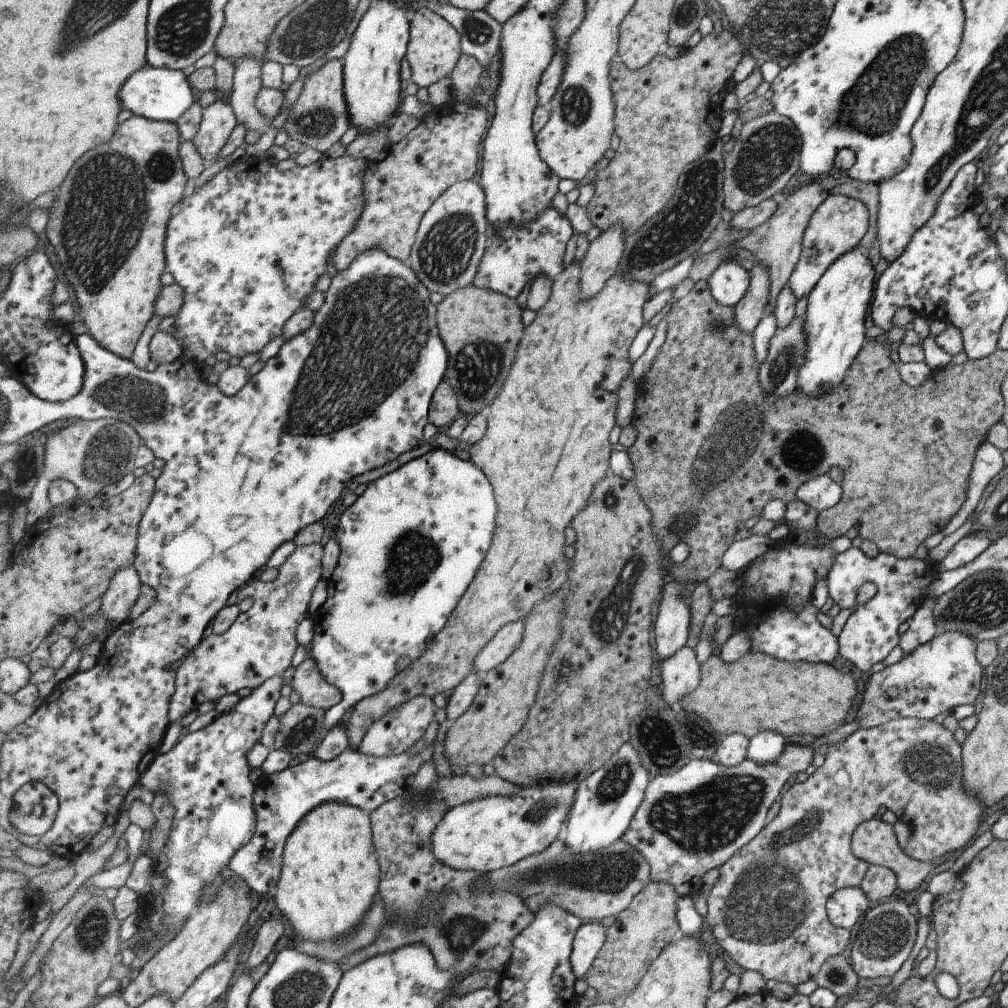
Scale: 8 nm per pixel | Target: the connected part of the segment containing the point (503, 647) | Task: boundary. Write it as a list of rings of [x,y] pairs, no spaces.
[[[526,618],[507,624],[497,632],[495,639],[477,656],[474,672],[486,675],[497,666],[501,666],[521,646],[526,632]]]

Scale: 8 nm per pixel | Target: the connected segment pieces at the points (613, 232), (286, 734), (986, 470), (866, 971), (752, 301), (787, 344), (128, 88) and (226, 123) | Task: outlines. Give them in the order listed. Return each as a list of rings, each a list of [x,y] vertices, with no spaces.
[[[611,228],[600,234],[581,262],[581,300],[595,298],[617,273],[626,242],[623,228]]]
[[[299,701],[280,717],[280,725],[271,749],[293,752],[295,757],[305,759],[311,756],[321,744],[325,730],[325,712],[321,708],[307,706]]]
[[[987,441],[980,443],[975,451],[973,464],[969,471],[969,486],[967,487],[965,502],[961,504],[961,508],[955,512],[955,516],[940,531],[943,536],[953,533],[971,516],[971,512],[979,504],[979,498],[981,498],[985,486],[991,482],[993,476],[999,474],[999,470],[1002,468],[1003,460],[1001,459],[1000,450],[997,450],[995,446],[991,446]]]
[[[899,898],[892,902],[885,900],[884,903],[869,908],[857,926],[859,930],[849,952],[856,976],[870,979],[891,977],[909,956],[916,937],[916,921],[909,912],[908,905]]]
[[[753,262],[749,272],[752,274],[752,286],[749,292],[733,307],[737,330],[745,334],[752,334],[759,320],[765,315],[764,309],[767,304],[767,292],[769,292],[769,276],[761,262]]]
[[[794,315],[785,328],[775,329],[767,346],[767,356],[759,366],[760,387],[767,394],[781,398],[789,396],[795,389],[795,370],[801,366],[805,352],[803,338],[803,320]]]
[[[148,65],[132,76],[121,88],[121,104],[125,109],[149,120],[179,122],[179,118],[195,104],[198,93],[192,89],[187,74],[180,69]]]
[[[217,100],[204,110],[202,124],[194,139],[201,158],[215,161],[219,158],[238,126],[237,116],[229,100]]]

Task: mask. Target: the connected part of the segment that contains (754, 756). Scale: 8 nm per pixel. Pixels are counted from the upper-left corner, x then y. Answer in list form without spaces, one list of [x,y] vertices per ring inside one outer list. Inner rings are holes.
[[[759,732],[748,740],[745,756],[753,764],[773,764],[781,758],[785,742],[777,732]]]

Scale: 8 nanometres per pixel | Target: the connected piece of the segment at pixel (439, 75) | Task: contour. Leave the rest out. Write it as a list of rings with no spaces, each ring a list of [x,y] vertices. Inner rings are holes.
[[[419,7],[412,17],[411,40],[406,56],[413,83],[421,88],[429,88],[431,84],[452,75],[462,54],[460,33],[439,13],[429,7]]]

